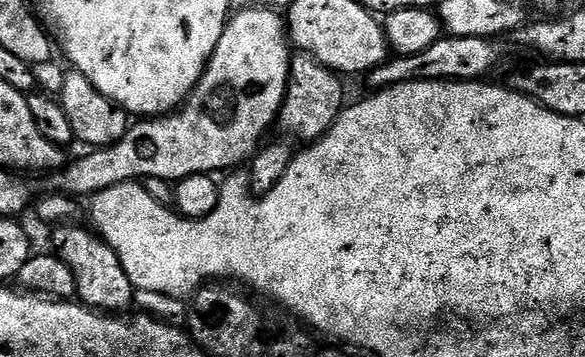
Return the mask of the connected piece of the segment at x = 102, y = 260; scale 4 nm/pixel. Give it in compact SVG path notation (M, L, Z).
M73 222L56 225L52 229L51 242L54 253L75 272L78 301L99 312L117 314L128 311L135 291L119 262L118 254L94 231L75 225Z

